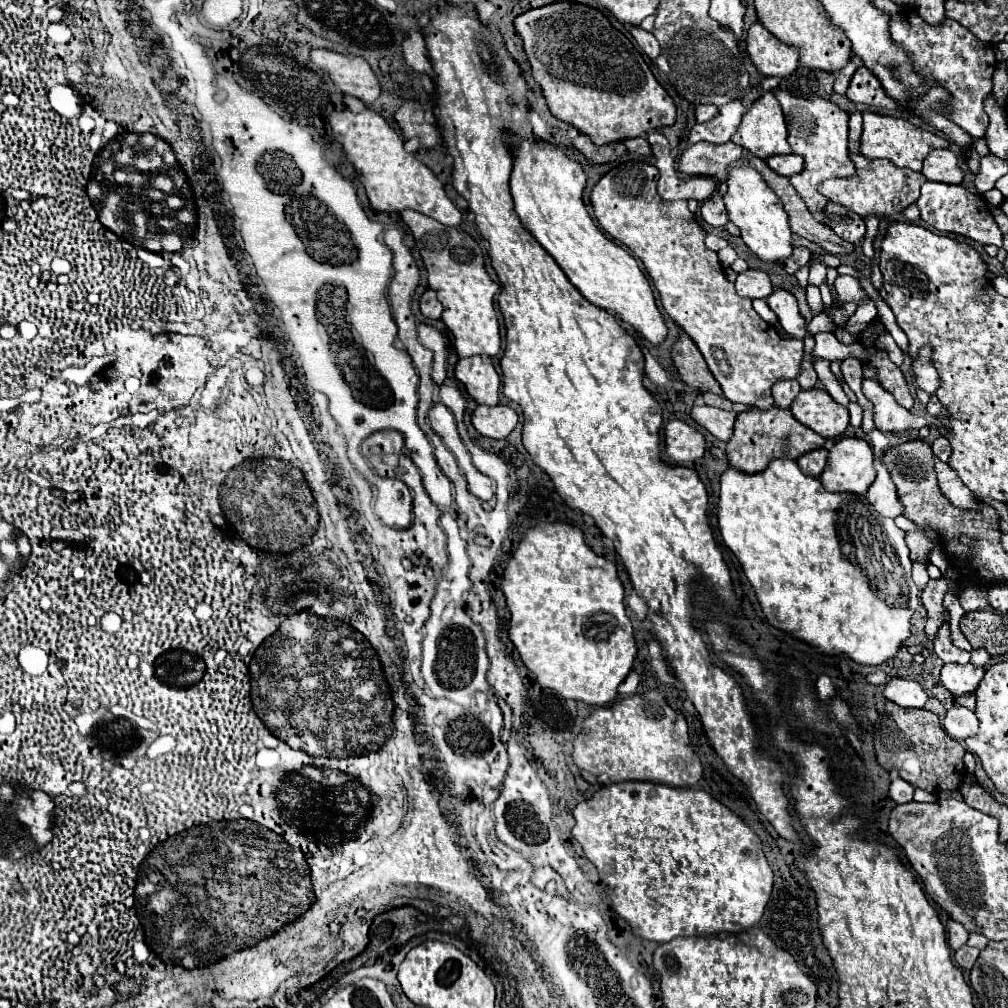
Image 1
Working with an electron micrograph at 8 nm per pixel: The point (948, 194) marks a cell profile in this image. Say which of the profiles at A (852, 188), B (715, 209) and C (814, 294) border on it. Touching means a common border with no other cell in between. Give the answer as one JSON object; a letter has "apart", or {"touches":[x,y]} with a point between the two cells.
{"A":{"touches":[919,191]},"B":"apart","C":"apart"}

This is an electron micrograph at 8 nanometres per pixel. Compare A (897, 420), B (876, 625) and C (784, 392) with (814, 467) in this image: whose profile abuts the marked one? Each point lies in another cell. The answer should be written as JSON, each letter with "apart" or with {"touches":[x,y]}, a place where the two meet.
{"A":"apart","B":{"touches":[803,471]},"C":"apart"}

